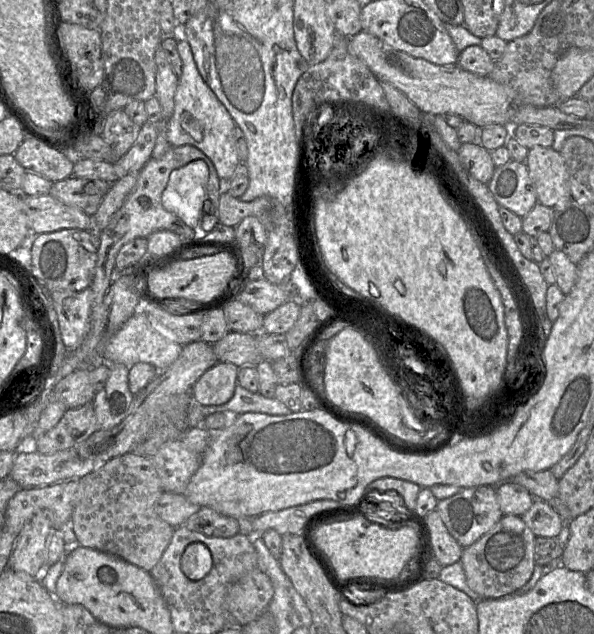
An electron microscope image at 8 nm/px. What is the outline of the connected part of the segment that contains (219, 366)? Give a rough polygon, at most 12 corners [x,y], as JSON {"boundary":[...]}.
{"boundary":[[218,362],[195,383],[203,406],[230,401],[239,367]]}

